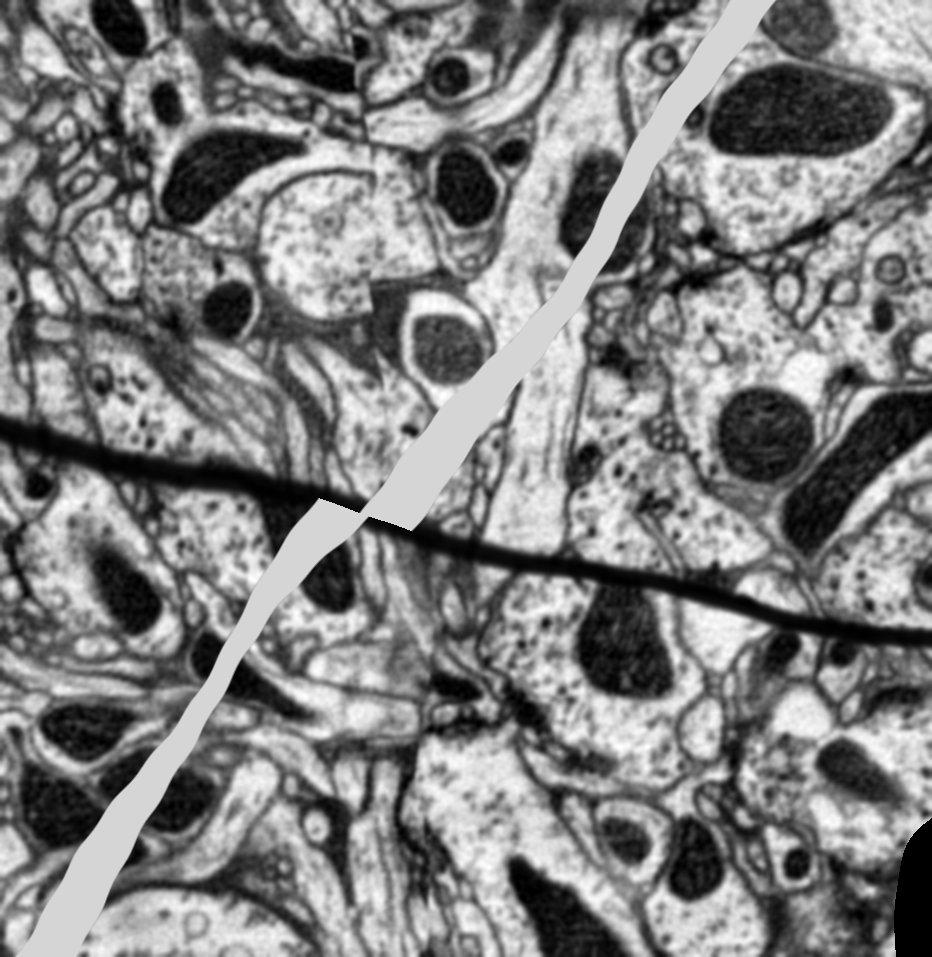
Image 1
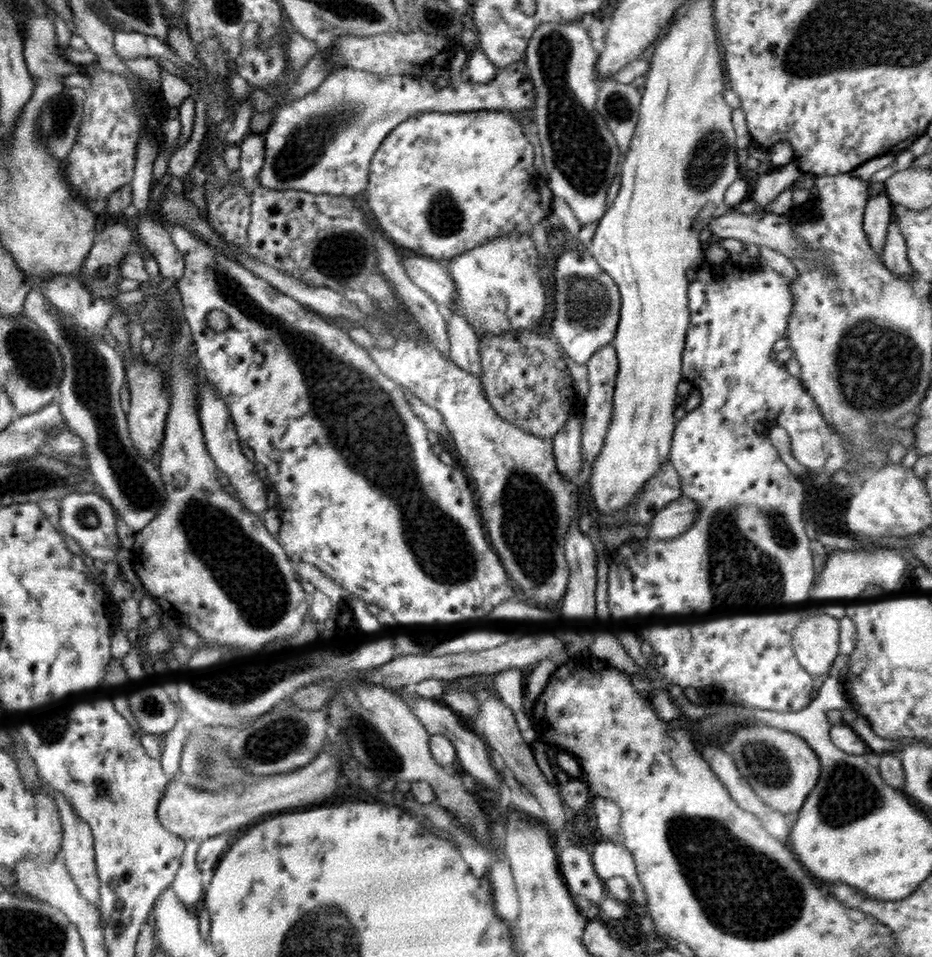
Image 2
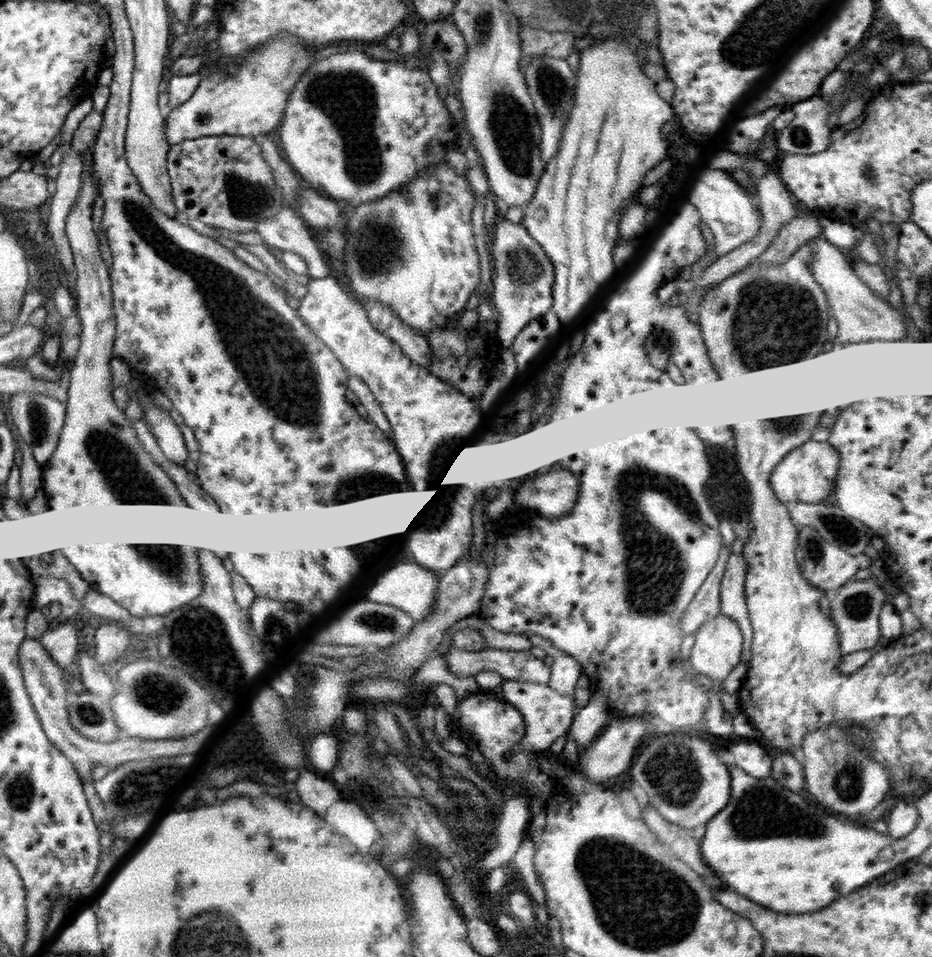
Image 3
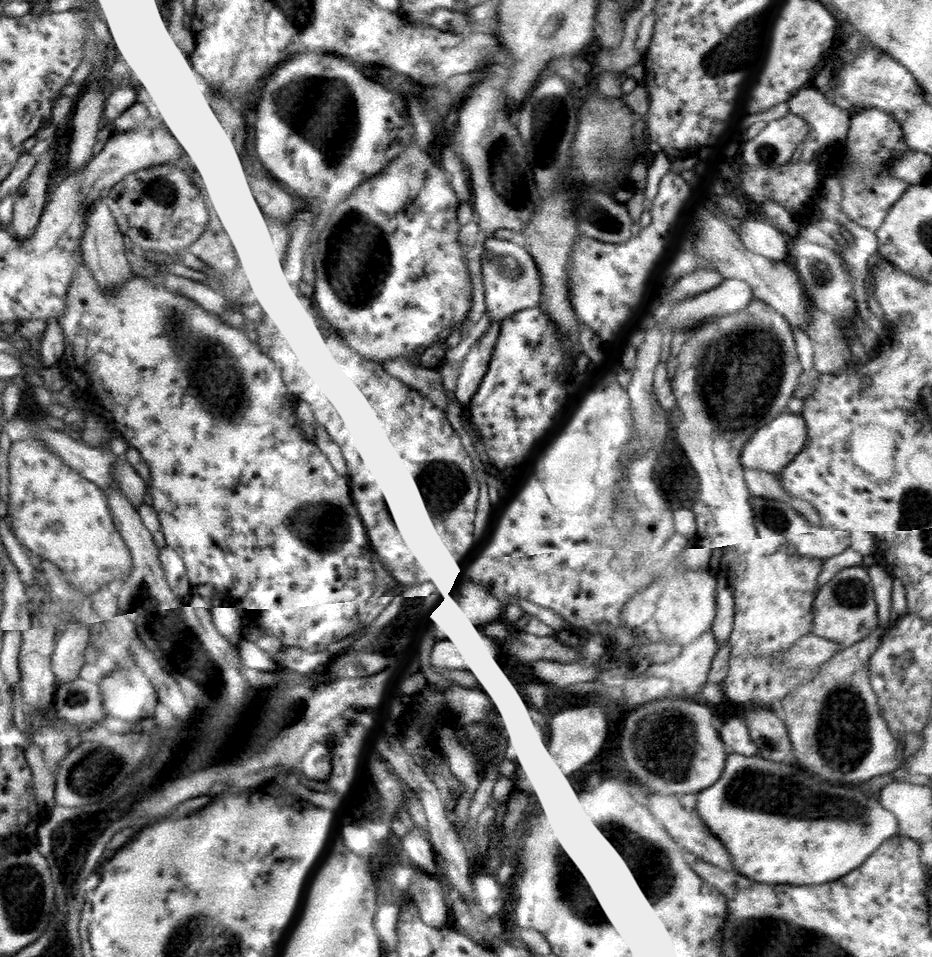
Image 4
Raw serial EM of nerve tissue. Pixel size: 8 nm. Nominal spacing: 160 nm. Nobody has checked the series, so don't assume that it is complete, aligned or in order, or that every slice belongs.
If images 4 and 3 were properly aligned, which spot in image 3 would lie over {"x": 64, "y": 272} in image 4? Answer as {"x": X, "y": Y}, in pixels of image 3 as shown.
{"x": 120, "y": 237}

